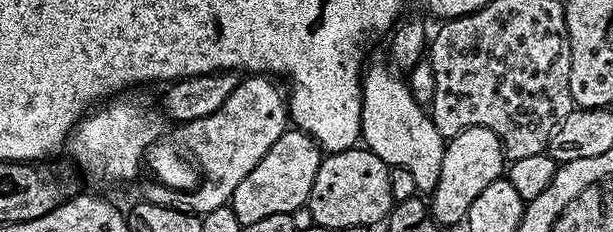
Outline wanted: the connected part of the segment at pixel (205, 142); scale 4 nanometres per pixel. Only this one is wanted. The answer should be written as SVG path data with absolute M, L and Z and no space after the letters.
M249 75L237 84L235 93L215 109L209 117L184 124L184 145L194 151L194 162L200 172L200 182L194 190L182 196L182 204L194 214L204 215L212 209L226 206L238 185L262 160L264 153L287 130L290 122L287 95L276 87L272 78Z

